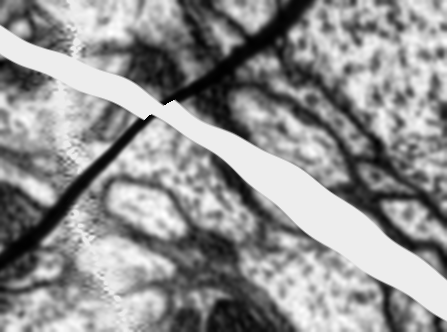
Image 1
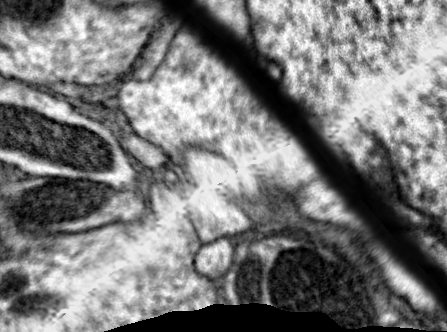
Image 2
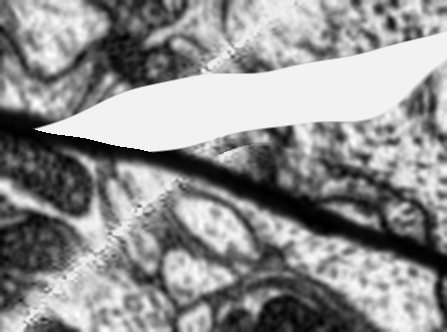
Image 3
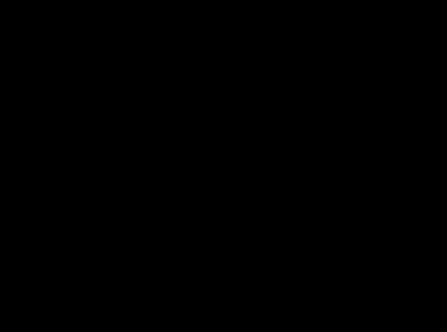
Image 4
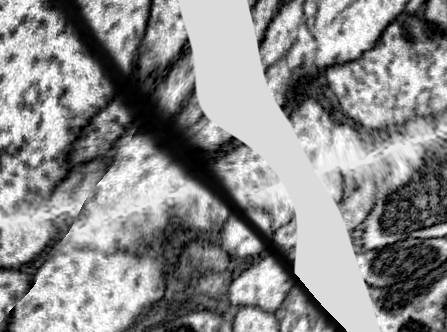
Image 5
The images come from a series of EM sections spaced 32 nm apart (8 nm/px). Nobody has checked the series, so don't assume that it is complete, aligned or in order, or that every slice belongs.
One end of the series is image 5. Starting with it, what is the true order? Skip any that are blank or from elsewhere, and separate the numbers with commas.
5, 1, 2, 3

